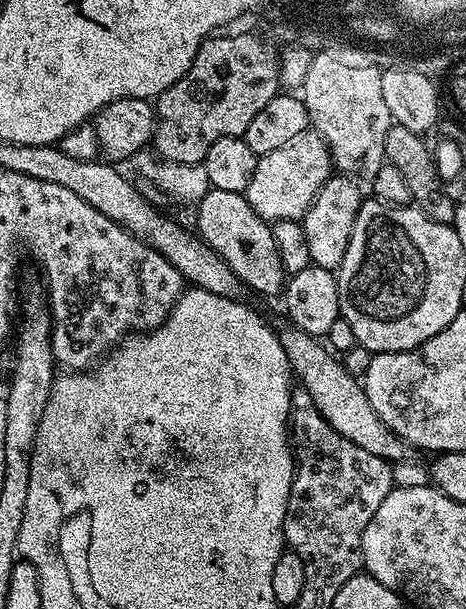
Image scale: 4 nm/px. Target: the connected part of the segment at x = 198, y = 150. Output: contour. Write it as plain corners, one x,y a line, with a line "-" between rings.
240,32
237,36
216,34
200,45
198,54
190,70
174,86
170,86
161,96
155,97
154,111
157,125
154,133
154,149
161,161
169,164
203,164
206,150
218,142
218,138
243,136
246,126
258,115
258,110
270,102
281,91
281,53
271,39
263,40
252,32

